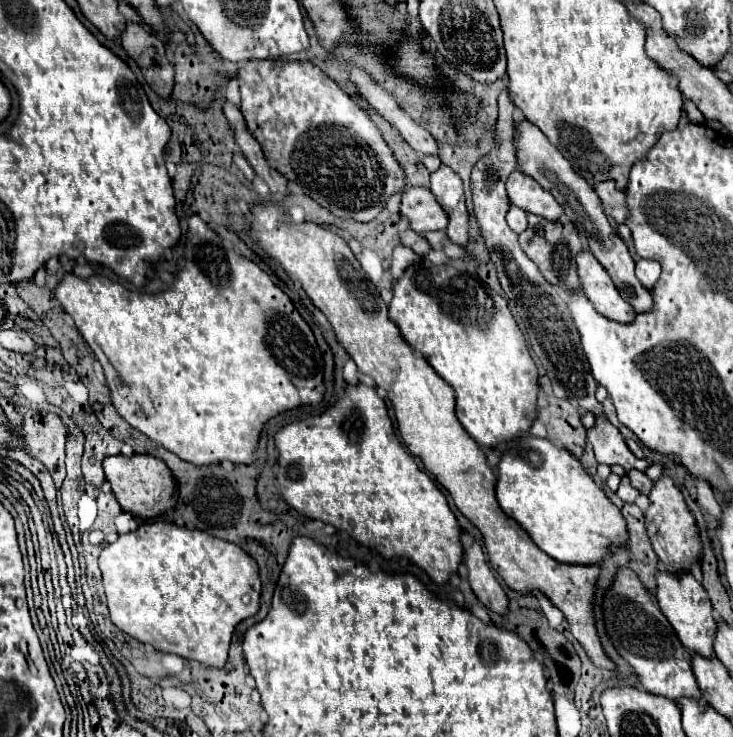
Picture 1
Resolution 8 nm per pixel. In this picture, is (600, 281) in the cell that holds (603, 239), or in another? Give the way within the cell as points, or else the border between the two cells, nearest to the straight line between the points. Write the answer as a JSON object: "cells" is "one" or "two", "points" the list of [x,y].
{"cells":"two","points":[[586,248],[594,254],[596,260],[606,269],[622,298],[637,313]]}

